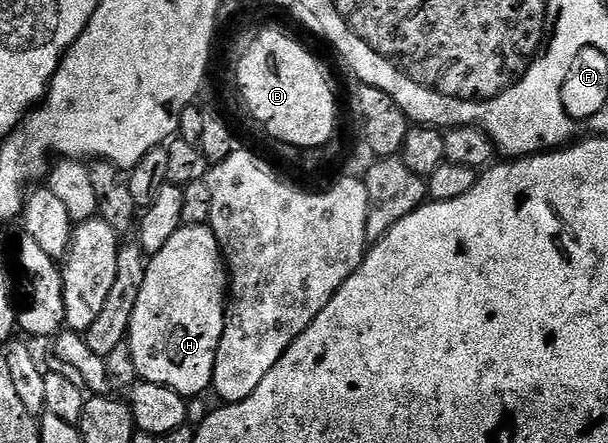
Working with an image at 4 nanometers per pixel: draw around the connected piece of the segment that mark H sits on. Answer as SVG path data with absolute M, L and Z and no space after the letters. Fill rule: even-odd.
M182 225L179 232L175 232L175 236L171 236L171 240L167 240L167 244L163 244L163 248L158 254L152 255L148 259L145 267L145 279L143 280L143 288L139 291L139 300L135 303L135 316L131 316L131 328L129 329L129 337L127 339L131 350L131 356L134 357L135 368L137 369L138 379L142 382L154 382L160 386L171 388L182 396L201 396L204 390L208 391L213 385L213 373L215 372L215 356L219 348L219 340L223 336L223 328L225 327L225 312L227 309L227 267L225 259L221 253L221 246L217 242L217 238L213 235L208 225L203 226L187 226Z

